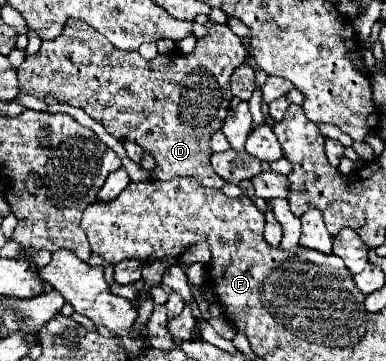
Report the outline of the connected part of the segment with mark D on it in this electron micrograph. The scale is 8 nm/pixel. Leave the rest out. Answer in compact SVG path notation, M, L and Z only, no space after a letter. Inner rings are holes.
M74 18L66 21L63 32L49 42L41 44L41 50L27 56L19 66L19 88L23 94L33 94L47 104L67 102L85 110L93 120L101 122L107 132L117 140L131 140L147 150L155 158L153 176L159 180L171 180L175 176L191 176L203 186L223 188L223 180L211 170L209 158L213 154L209 140L223 126L223 118L231 108L229 78L233 70L245 60L245 46L241 38L235 36L227 26L209 26L207 36L197 40L191 54L171 52L167 56L157 56L145 60L139 52L123 52L111 46L103 34L85 22Z

